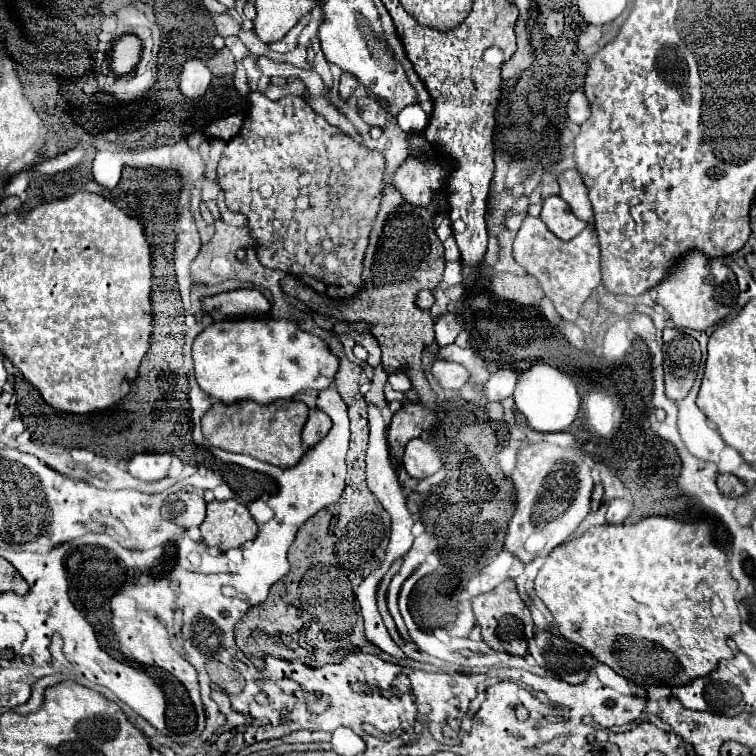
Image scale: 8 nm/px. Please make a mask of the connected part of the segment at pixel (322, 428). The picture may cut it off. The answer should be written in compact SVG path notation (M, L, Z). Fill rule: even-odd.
M311 410L309 418L307 418L307 424L303 428L301 438L311 448L319 440L323 440L329 430L331 430L331 418L325 412L321 412L321 410Z

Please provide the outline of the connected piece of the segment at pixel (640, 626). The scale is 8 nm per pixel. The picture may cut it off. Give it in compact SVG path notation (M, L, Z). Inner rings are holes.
M647 516L637 524L591 526L585 534L563 542L545 558L535 578L535 590L551 610L563 638L581 646L639 688L685 686L695 678L707 676L721 660L735 656L727 640L741 630L735 604L737 582L731 578L725 552L715 550L715 544L707 532L699 530L699 524L679 522L667 516ZM715 596L723 604L719 614L713 614ZM621 638L651 642L651 660L619 660L617 646Z

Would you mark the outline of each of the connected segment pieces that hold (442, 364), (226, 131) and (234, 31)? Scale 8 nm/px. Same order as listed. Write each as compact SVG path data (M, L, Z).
M433 358L431 376L445 390L459 390L469 380L469 372L465 370L465 366L441 358Z
M235 114L235 116L229 116L229 118L223 118L219 122L213 122L205 132L213 138L223 138L223 140L229 140L233 138L239 128L243 124L243 114Z
M213 14L213 20L219 36L237 36L241 30L241 24L229 14Z

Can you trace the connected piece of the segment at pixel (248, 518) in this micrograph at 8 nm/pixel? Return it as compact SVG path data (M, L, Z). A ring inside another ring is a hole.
M213 500L207 504L207 518L201 524L201 536L207 546L227 552L253 540L257 536L257 524L245 504L237 500Z

